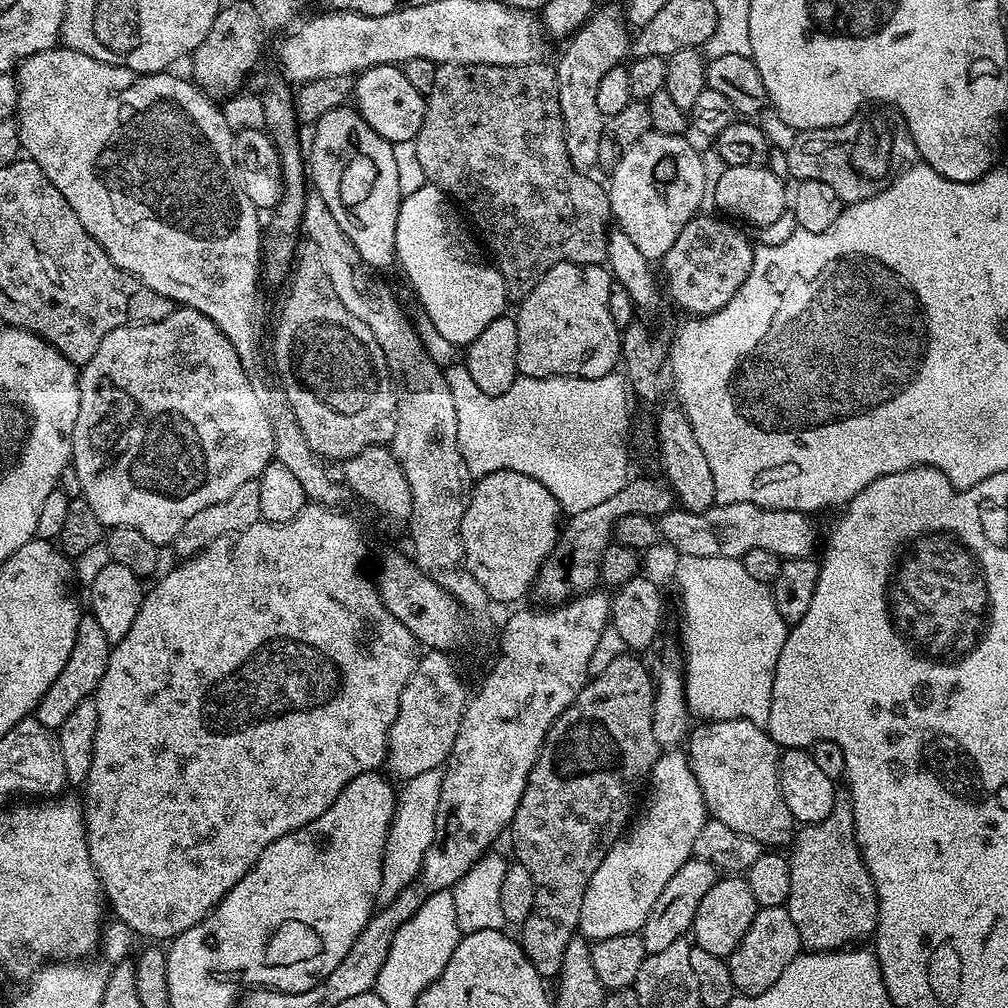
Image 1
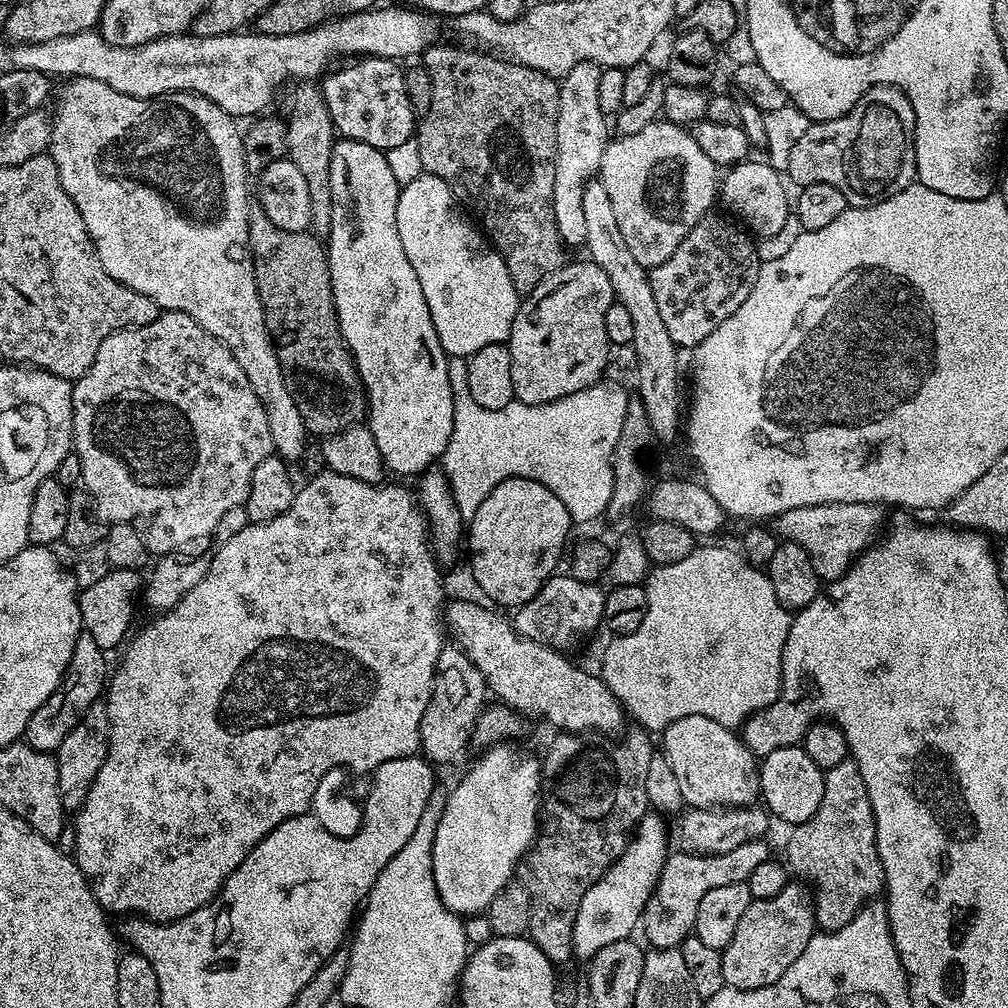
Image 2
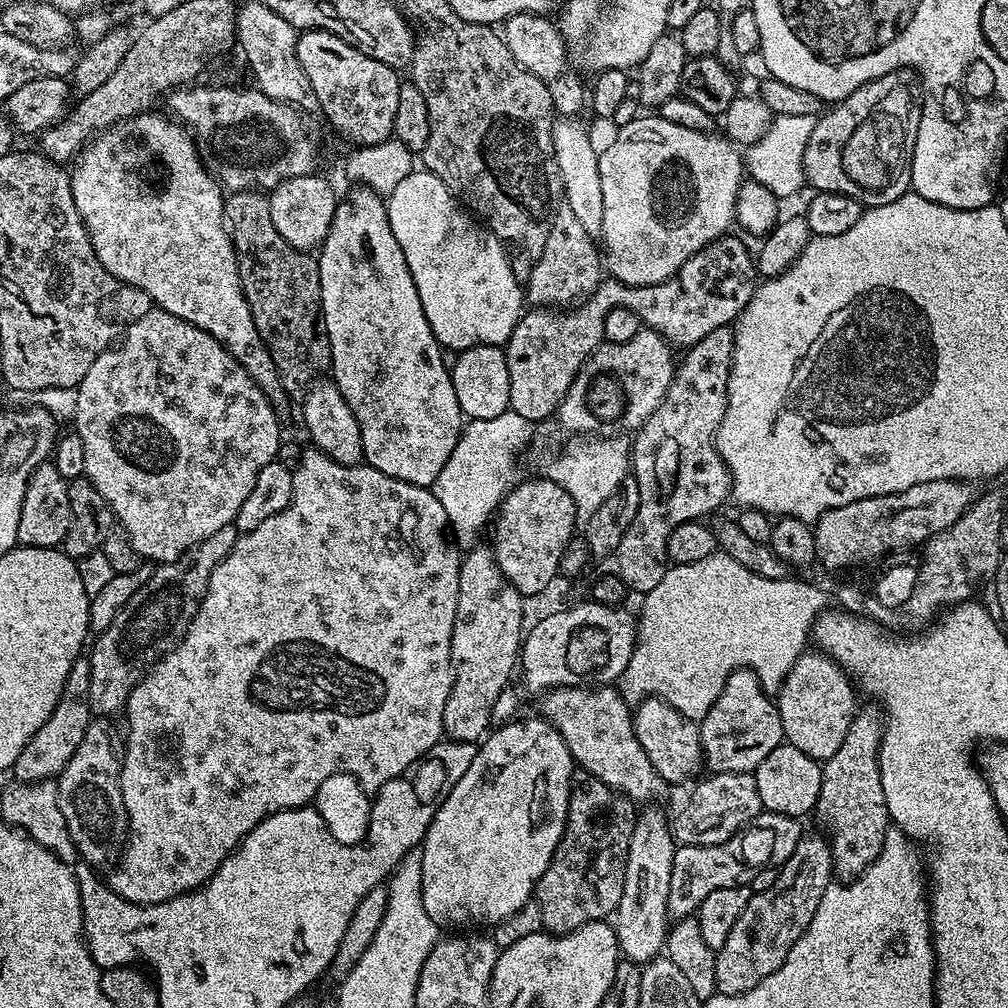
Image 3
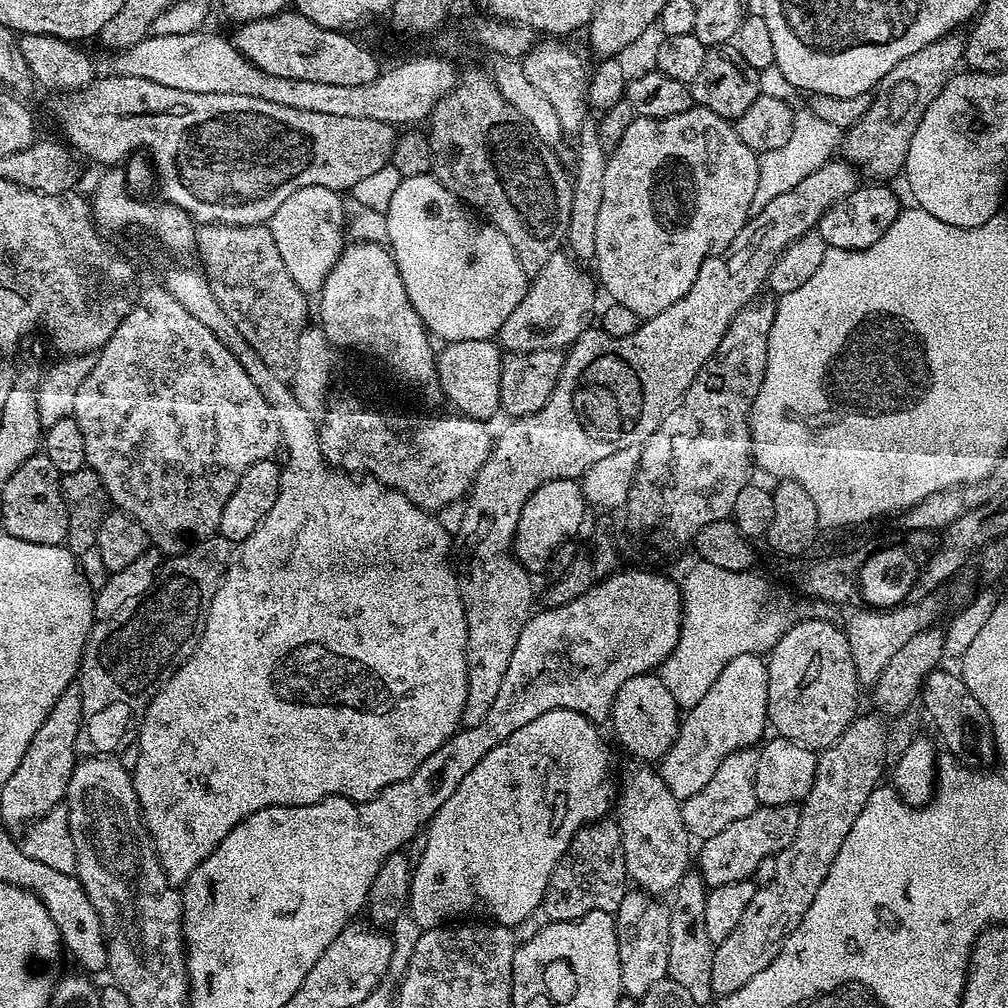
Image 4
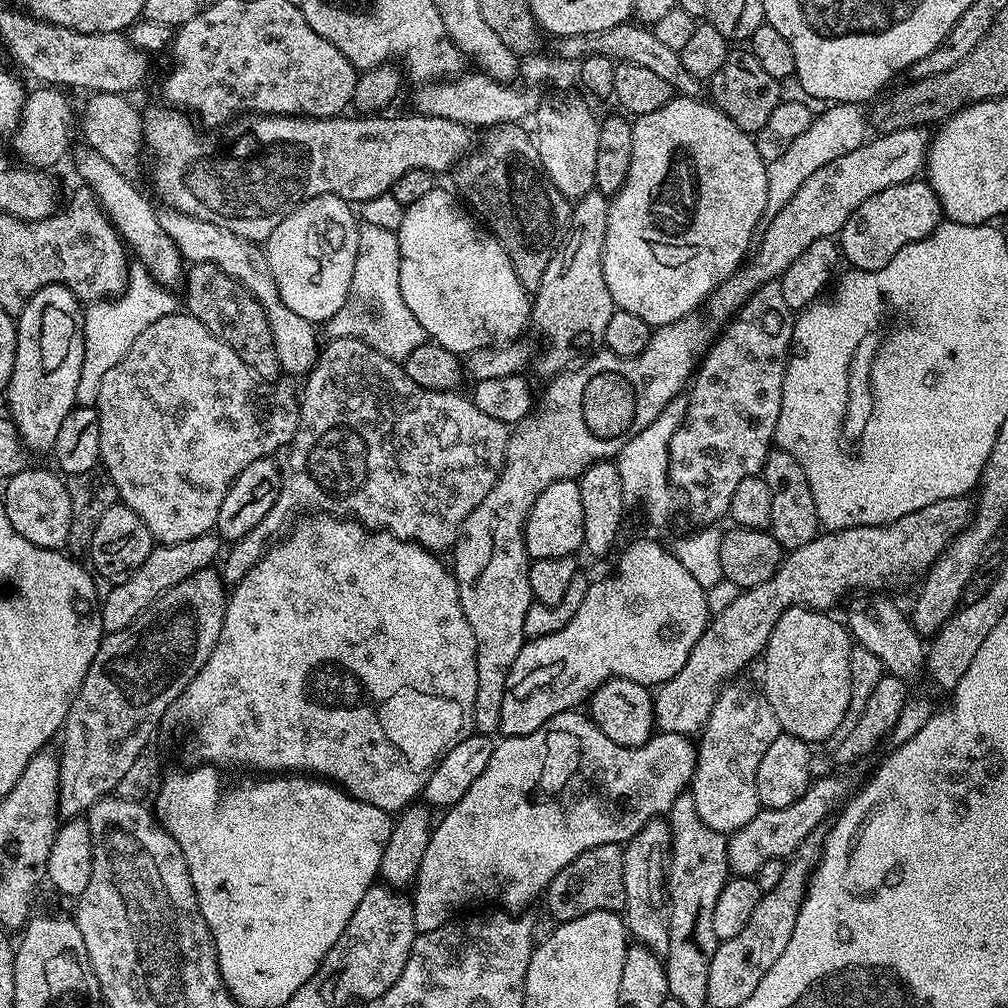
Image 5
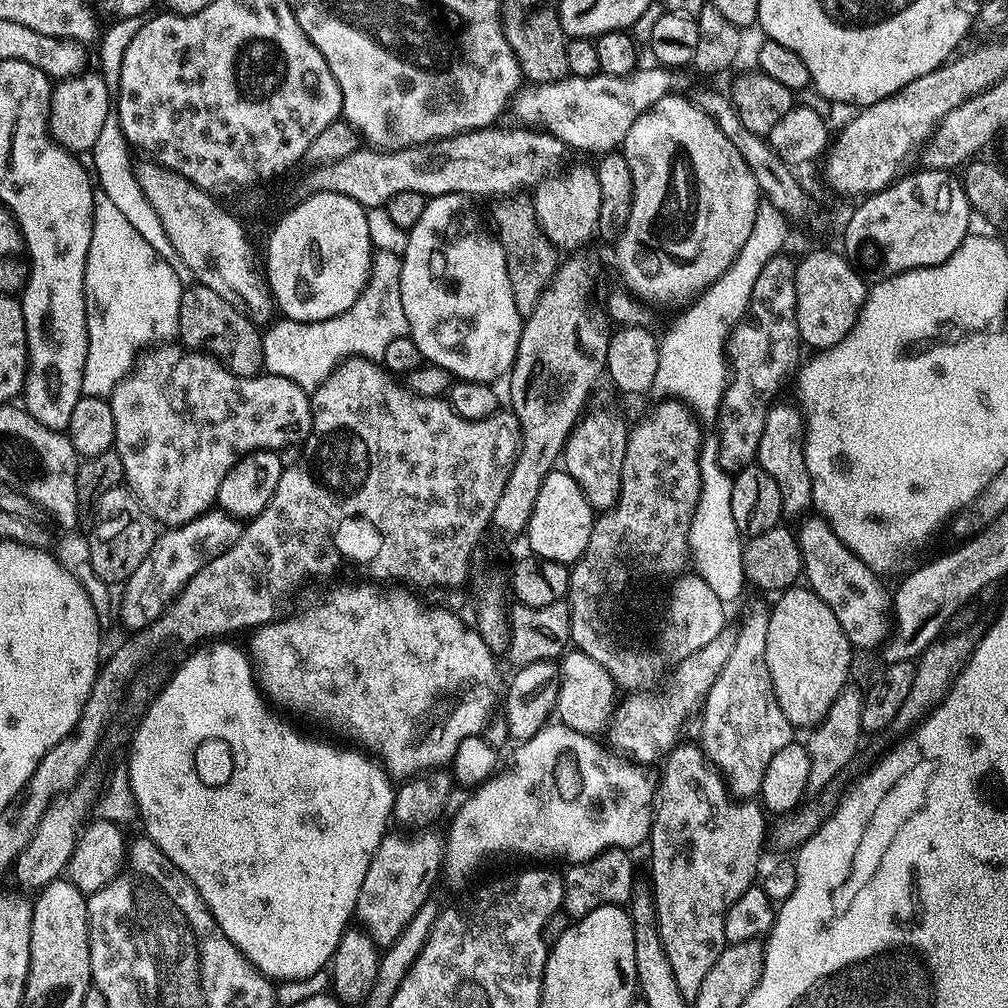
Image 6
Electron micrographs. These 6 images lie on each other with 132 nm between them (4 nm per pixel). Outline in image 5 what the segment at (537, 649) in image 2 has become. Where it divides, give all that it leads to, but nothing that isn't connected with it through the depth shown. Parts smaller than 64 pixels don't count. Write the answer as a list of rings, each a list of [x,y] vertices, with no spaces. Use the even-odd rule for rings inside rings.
[[[657,818],[646,822],[634,838],[623,845],[624,861],[622,862],[622,886],[626,886],[626,902],[623,906],[622,916],[631,939],[635,943],[643,944],[656,956],[667,957],[670,950],[670,914],[668,913],[668,893],[666,891],[666,869],[668,856],[672,852],[672,831],[668,828],[668,821]]]

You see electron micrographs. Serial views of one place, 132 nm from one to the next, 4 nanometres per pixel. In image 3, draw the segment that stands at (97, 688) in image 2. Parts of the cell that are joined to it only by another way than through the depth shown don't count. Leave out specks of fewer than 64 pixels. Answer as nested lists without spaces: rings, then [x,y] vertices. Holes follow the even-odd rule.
[[[81,658],[70,666],[70,674],[66,678],[66,686],[46,722],[26,742],[22,754],[18,754],[14,765],[15,779],[20,782],[30,780],[50,780],[59,777],[60,772],[70,762],[74,750],[78,750],[78,742],[82,742],[82,734],[86,734],[90,723],[88,707],[88,691],[90,690],[90,666],[87,659]]]

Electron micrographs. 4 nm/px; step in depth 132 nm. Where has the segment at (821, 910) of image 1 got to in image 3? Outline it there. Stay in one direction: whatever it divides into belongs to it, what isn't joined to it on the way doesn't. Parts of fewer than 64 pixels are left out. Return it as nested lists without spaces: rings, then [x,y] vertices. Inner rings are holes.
[[[872,707],[857,711],[834,758],[823,761],[824,777],[814,809],[814,816],[824,823],[823,831],[832,847],[833,873],[844,882],[855,880],[876,861],[890,827],[880,777],[880,740],[884,736],[885,717],[879,707]]]

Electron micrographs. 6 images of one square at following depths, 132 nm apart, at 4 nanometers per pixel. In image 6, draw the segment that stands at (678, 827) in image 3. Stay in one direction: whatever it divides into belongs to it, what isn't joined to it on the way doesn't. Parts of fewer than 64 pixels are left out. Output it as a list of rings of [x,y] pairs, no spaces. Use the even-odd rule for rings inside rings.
[[[762,610],[748,617],[744,626],[737,629],[734,651],[726,666],[722,666],[722,674],[718,674],[714,686],[710,686],[702,705],[704,717],[700,720],[699,747],[736,798],[759,797],[770,758],[794,740],[792,723],[782,714],[782,706],[778,706],[766,666],[767,625],[768,612]]]

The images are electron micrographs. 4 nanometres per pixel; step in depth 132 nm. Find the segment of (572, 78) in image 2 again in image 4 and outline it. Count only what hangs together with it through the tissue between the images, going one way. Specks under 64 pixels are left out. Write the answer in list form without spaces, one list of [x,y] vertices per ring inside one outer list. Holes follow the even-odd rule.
[[[561,250],[542,266],[537,276],[531,277],[522,302],[514,306],[510,318],[500,327],[498,344],[505,353],[554,352],[567,349],[580,339],[590,324],[588,315],[596,304],[598,284],[579,267],[583,268],[567,251]]]

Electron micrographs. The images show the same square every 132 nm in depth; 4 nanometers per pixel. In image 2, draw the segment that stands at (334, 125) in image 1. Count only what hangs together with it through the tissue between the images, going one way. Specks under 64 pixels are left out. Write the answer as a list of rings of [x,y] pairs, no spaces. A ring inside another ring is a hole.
[[[337,139],[330,154],[330,190],[332,191],[332,231],[327,233],[326,251],[328,253],[328,269],[330,270],[330,286],[334,298],[334,310],[338,318],[338,326],[348,351],[352,353],[352,361],[360,375],[364,387],[366,401],[366,426],[370,434],[374,434],[374,442],[378,442],[378,454],[382,454],[382,462],[389,473],[397,472],[400,476],[419,477],[429,471],[432,464],[441,459],[450,442],[450,434],[454,430],[454,398],[448,373],[449,355],[442,350],[442,342],[438,342],[438,330],[434,330],[434,322],[430,318],[430,306],[426,306],[426,294],[422,294],[422,282],[418,282],[418,274],[414,274],[414,266],[406,258],[406,250],[402,250],[402,237],[398,234],[398,198],[401,181],[390,171],[388,157],[374,146],[366,146],[366,142]]]

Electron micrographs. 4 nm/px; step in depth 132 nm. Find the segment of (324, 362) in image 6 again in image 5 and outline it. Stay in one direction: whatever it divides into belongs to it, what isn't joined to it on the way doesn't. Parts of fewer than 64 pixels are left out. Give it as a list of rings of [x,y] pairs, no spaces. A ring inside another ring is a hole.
[[[361,223],[358,230],[358,258],[354,258],[354,278],[342,310],[327,321],[328,336],[337,340],[353,336],[366,342],[378,354],[403,362],[414,350],[425,344],[424,328],[410,314],[410,306],[402,299],[400,285],[400,238],[382,226]]]

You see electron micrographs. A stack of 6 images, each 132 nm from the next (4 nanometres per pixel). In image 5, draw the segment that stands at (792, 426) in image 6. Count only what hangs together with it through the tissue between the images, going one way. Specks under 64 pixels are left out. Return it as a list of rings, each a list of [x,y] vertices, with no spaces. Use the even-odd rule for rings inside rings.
[[[773,450],[768,453],[762,475],[766,486],[770,486],[770,522],[767,531],[780,543],[781,549],[793,552],[798,550],[798,546],[806,546],[806,542],[821,535],[818,506],[814,506],[814,494],[810,491],[804,467],[789,452]]]

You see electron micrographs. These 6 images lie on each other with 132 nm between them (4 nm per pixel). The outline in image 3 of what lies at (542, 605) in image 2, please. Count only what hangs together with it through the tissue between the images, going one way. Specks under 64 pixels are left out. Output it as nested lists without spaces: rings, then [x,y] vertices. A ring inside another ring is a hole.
[[[723,327],[710,332],[697,344],[689,347],[676,366],[670,386],[666,390],[666,398],[646,418],[646,422],[635,433],[630,444],[630,472],[638,482],[638,514],[634,514],[634,522],[630,522],[630,530],[622,534],[622,542],[618,542],[606,561],[606,572],[610,576],[619,576],[620,581],[629,590],[647,590],[658,586],[668,573],[670,561],[666,542],[670,534],[682,522],[706,518],[715,508],[720,508],[732,494],[732,475],[726,462],[720,457],[720,449],[714,437],[719,433],[720,423],[726,414],[728,401],[728,380],[732,369],[734,354],[734,332],[731,327]]]

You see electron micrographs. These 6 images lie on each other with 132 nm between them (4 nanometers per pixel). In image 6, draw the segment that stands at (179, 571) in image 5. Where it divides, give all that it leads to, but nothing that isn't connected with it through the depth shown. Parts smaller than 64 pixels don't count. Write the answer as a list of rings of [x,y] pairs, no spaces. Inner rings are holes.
[[[213,510],[204,512],[198,519],[182,524],[178,528],[161,531],[156,537],[150,554],[146,554],[145,560],[142,561],[142,566],[138,566],[138,570],[134,570],[134,574],[130,574],[130,578],[124,581],[122,585],[124,593],[121,596],[119,593],[118,618],[120,614],[121,622],[128,627],[127,631],[129,633],[137,632],[153,624],[175,602],[176,596],[186,586],[186,582],[190,582],[190,578],[194,578],[194,574],[198,574],[198,570],[202,570],[202,566],[206,566],[214,558],[218,558],[218,554],[226,554],[226,550],[230,550],[230,546],[234,546],[234,542],[238,542],[241,527],[241,521],[230,513]]]

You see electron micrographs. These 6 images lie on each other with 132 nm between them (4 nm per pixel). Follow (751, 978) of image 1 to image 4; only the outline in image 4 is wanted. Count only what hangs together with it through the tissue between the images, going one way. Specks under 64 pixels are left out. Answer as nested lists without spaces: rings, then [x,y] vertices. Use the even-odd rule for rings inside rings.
[[[857,715],[845,732],[829,748],[823,749],[817,755],[814,786],[810,786],[810,794],[806,794],[806,798],[799,805],[800,817],[794,842],[790,842],[786,850],[775,856],[778,870],[774,870],[773,880],[756,889],[750,906],[746,906],[746,911],[738,921],[738,927],[728,935],[726,942],[715,945],[714,966],[710,966],[713,997],[729,996],[734,994],[734,990],[742,990],[742,986],[746,986],[746,982],[750,982],[754,974],[766,970],[766,966],[770,966],[770,962],[774,962],[774,958],[782,950],[789,934],[798,926],[798,922],[802,922],[806,910],[810,910],[810,902],[814,902],[814,894],[818,894],[822,878],[830,874],[830,866],[838,858],[838,850],[842,850],[842,842],[846,842],[846,834],[850,834],[854,826],[854,818],[862,814],[862,806],[866,806],[870,794],[881,783],[884,759],[888,756],[888,728],[879,715],[871,715]]]

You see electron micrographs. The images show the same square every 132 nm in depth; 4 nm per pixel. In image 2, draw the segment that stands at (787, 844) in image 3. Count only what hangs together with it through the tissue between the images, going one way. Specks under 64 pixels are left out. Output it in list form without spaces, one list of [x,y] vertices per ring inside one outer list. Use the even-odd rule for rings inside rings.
[[[767,839],[742,842],[735,850],[721,856],[695,856],[683,850],[676,850],[665,859],[660,877],[652,896],[644,904],[642,932],[652,948],[679,948],[684,937],[696,927],[698,902],[704,895],[718,886],[742,884],[762,862],[770,859]]]

